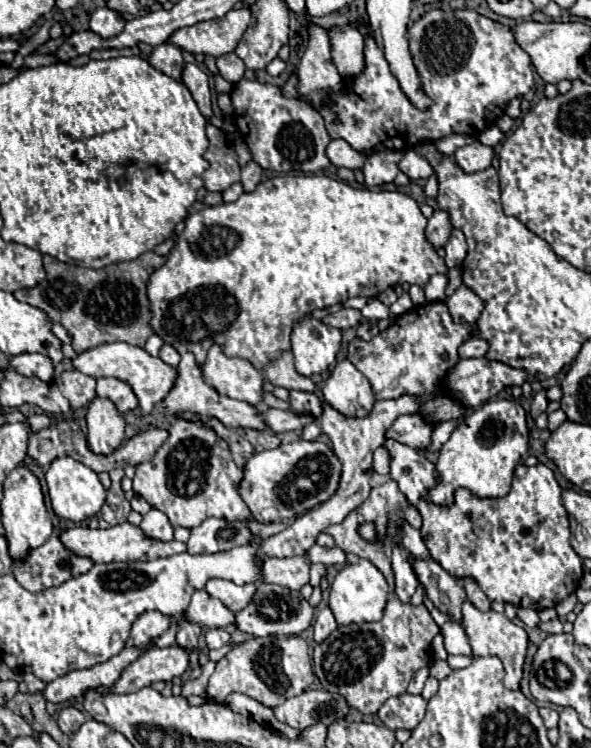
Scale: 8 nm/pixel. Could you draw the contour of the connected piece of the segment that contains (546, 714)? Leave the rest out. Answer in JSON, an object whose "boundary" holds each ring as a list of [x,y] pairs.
{"boundary":[[[542,707],[542,709],[540,709],[540,717],[542,717],[542,721],[544,721],[544,725],[546,725],[548,729],[558,725],[558,711],[556,711],[556,709]]]}

